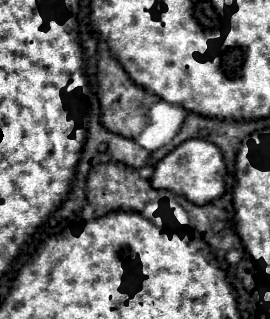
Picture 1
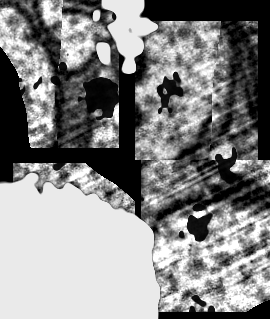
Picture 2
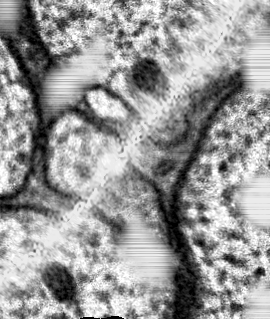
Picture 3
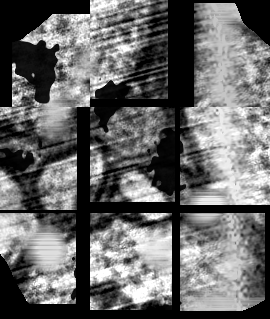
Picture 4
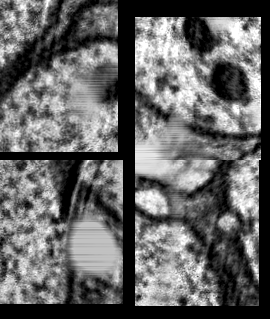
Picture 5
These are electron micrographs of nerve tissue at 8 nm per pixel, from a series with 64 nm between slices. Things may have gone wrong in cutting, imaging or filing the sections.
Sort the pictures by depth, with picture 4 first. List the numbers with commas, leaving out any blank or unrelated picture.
4, 2, 1, 3, 5

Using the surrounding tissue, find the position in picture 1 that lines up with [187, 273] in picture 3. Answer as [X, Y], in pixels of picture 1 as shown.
[82, 41]

